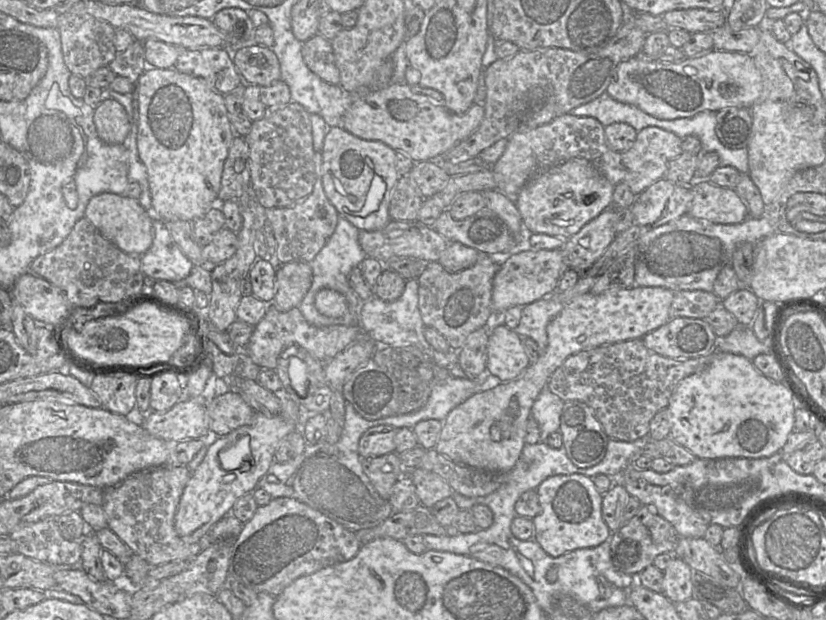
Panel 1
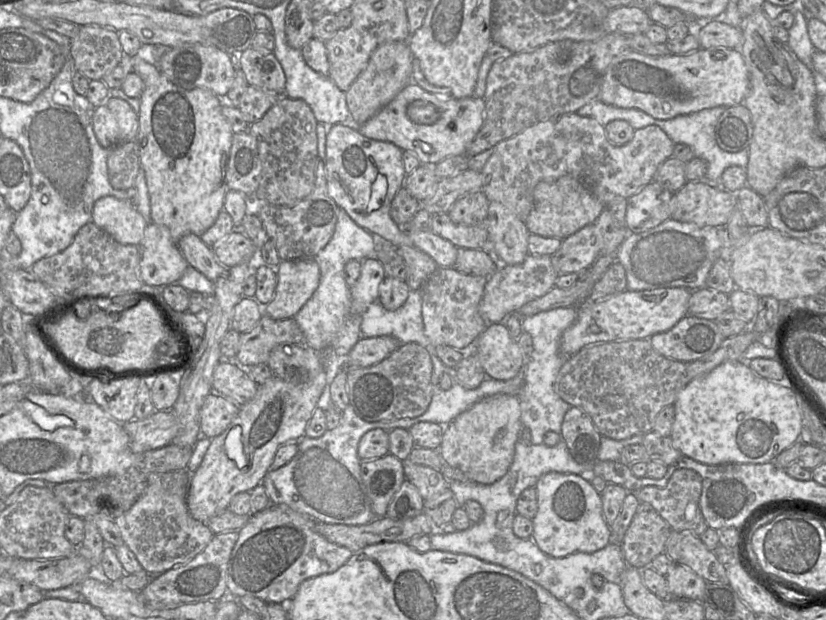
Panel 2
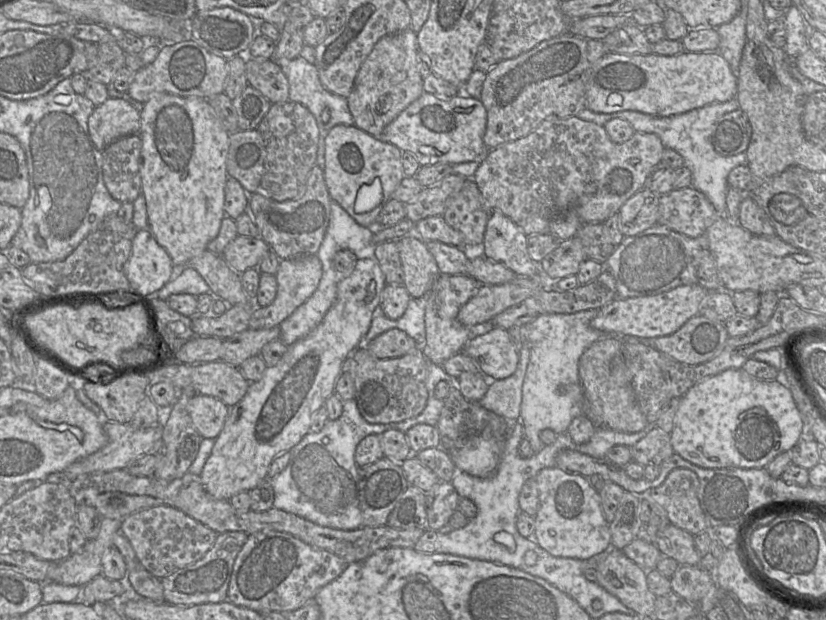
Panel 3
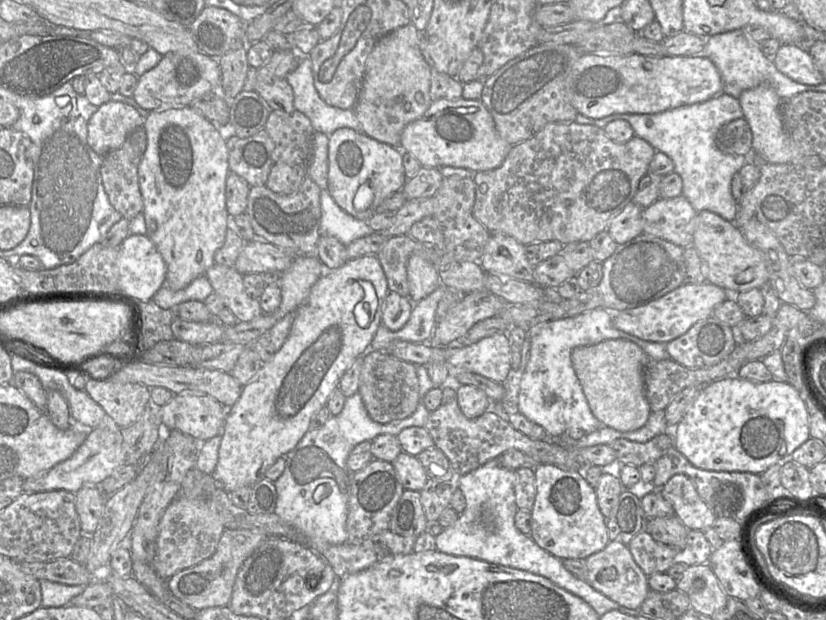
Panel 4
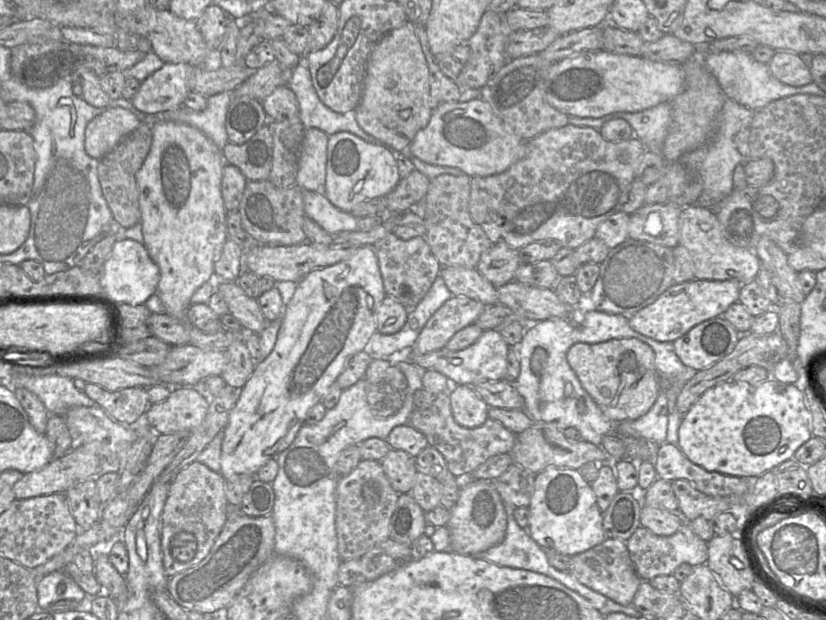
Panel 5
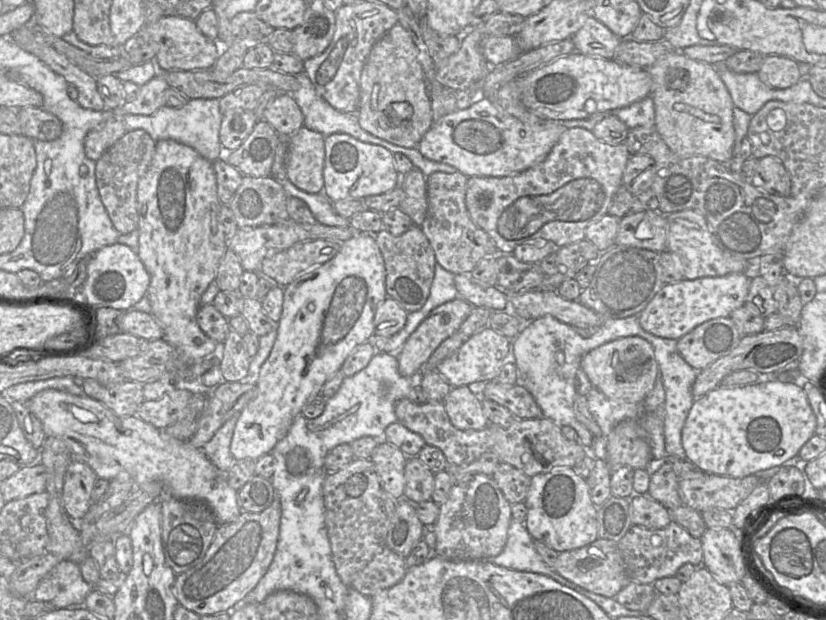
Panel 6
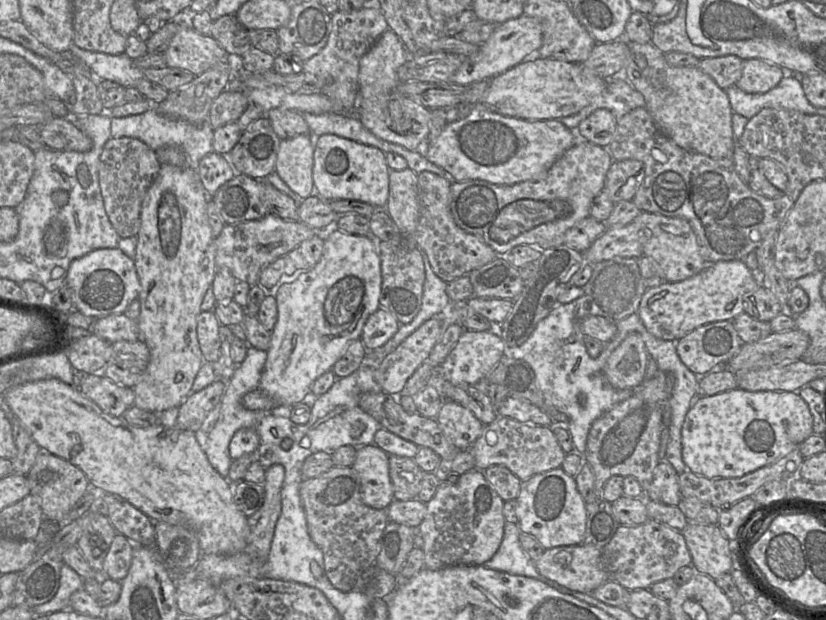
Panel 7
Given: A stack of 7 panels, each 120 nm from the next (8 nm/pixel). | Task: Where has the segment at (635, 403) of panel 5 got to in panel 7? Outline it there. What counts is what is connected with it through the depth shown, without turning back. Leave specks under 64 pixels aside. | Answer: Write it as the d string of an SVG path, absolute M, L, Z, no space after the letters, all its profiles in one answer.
M632 332L611 353L603 374L617 389L634 389L645 380L648 362L646 345L637 332Z

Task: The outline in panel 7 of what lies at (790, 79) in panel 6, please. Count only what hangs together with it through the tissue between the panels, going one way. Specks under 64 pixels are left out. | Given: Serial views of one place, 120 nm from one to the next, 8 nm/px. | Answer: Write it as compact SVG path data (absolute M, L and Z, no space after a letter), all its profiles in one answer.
M756 58L744 60L742 77L736 86L746 93L766 93L776 87L786 73L774 63Z

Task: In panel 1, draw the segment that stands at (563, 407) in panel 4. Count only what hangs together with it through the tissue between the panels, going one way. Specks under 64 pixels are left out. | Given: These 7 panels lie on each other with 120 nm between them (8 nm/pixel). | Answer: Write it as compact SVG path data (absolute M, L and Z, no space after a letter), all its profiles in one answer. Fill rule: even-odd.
M552 297L535 301L522 308L522 316L515 332L521 337L530 337L538 345L539 356L548 345L547 325L563 309L564 304ZM547 385L534 401L531 417L538 423L540 442L545 442L551 433L560 431L560 417L563 406L564 401L552 393Z

